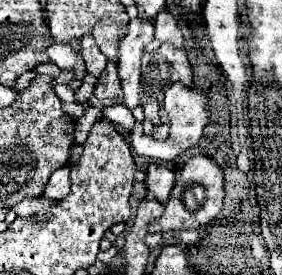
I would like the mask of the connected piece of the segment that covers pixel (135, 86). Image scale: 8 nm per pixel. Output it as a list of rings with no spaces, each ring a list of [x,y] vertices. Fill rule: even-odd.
[[[133,18],[129,22],[129,34],[121,40],[119,46],[119,78],[123,84],[123,96],[119,102],[133,110],[135,106],[147,106],[147,116],[157,116],[159,102],[153,98],[147,98],[143,102],[141,94],[141,80],[139,80],[139,68],[141,68],[141,56],[147,44],[153,40],[153,20],[147,18]]]

